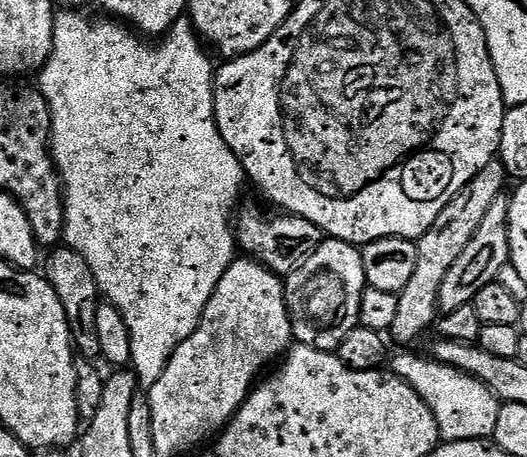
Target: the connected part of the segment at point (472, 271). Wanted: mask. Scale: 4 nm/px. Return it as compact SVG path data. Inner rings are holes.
M501 194L493 202L493 206L489 206L489 214L485 214L481 226L477 226L477 234L473 234L473 242L469 242L469 246L465 246L465 250L461 253L461 258L457 258L457 262L453 262L449 274L445 276L445 282L441 284L439 306L443 312L452 312L459 309L460 306L474 304L477 294L481 294L481 290L485 290L485 286L496 283L502 268L511 263L510 205L510 199Z

